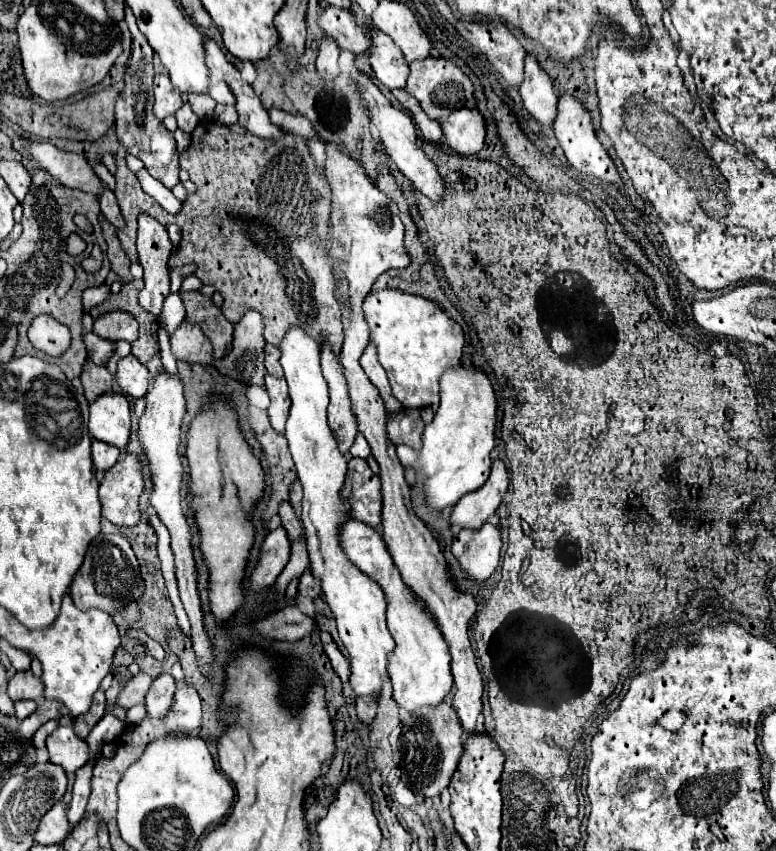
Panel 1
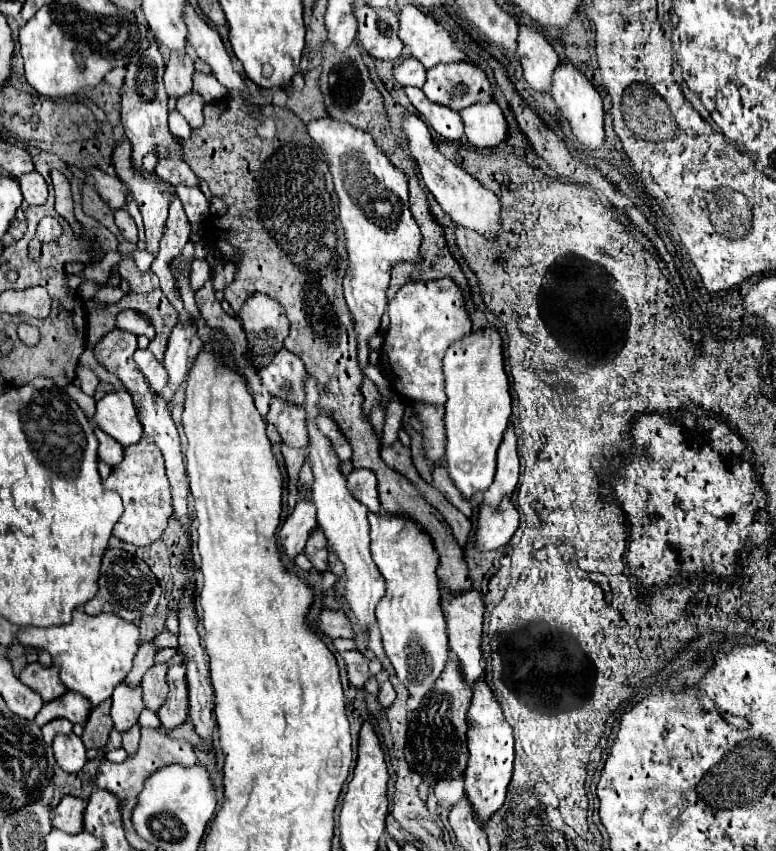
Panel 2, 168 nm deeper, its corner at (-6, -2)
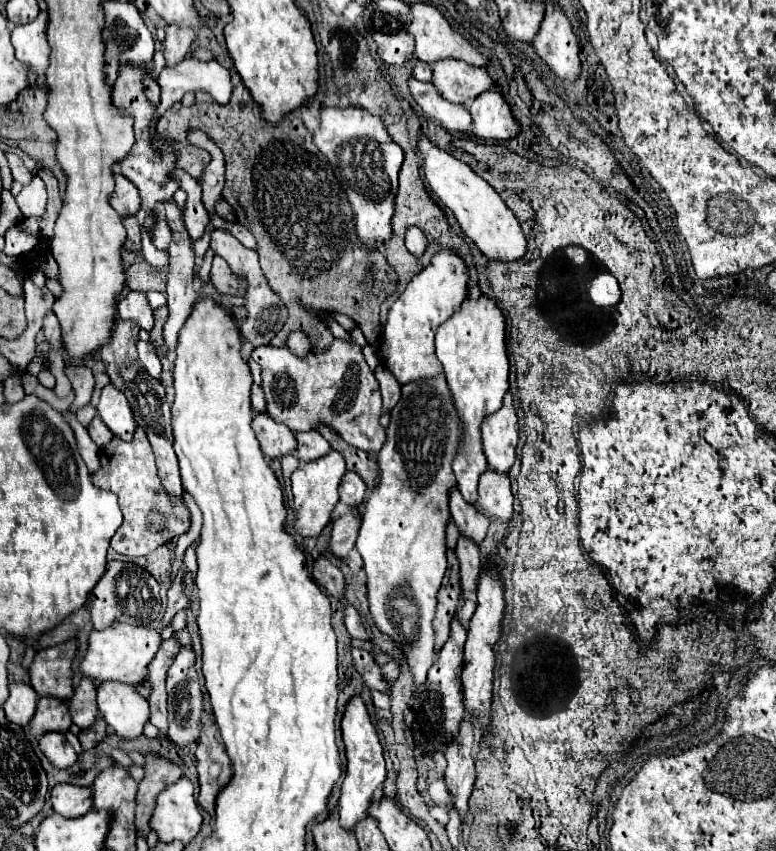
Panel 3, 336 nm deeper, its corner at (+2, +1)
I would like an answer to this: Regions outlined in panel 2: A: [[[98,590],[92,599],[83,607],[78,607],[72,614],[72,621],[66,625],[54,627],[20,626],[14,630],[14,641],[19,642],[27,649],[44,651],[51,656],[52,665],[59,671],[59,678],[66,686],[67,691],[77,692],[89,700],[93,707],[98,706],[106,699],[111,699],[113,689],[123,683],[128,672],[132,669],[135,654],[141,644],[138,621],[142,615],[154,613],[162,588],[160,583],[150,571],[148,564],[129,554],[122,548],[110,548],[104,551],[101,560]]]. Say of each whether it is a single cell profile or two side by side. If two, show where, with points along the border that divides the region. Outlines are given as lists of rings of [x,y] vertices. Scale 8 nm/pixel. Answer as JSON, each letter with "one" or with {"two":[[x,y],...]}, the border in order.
{"A":{"two":[[82,607],[89,615],[95,615],[101,611],[110,611],[125,621],[136,623]]}}

